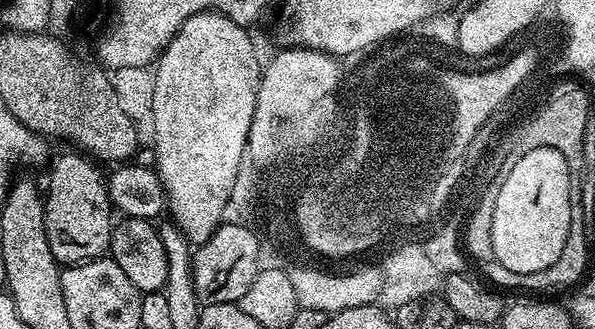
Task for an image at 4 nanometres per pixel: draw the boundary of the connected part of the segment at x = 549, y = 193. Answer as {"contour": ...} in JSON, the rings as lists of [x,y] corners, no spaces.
{"contour":[[[541,147],[520,157],[508,173],[495,200],[491,221],[493,259],[497,264],[514,273],[531,274],[547,269],[555,257],[559,257],[563,241],[567,241],[567,233],[571,229],[571,209],[575,206],[571,198],[571,163],[568,161],[567,155],[553,148]]]}

